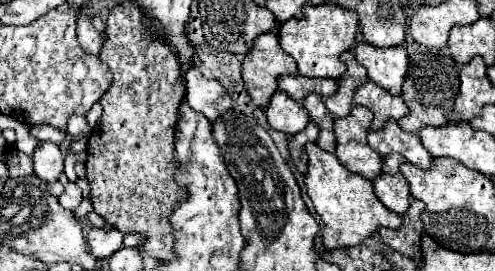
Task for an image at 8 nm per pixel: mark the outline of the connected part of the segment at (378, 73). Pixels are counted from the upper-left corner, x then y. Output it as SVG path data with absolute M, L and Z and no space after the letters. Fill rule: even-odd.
M362 42L354 48L354 54L356 60L366 68L372 82L386 88L392 96L400 96L400 88L404 84L404 76L410 64L410 58L402 46L376 48Z

